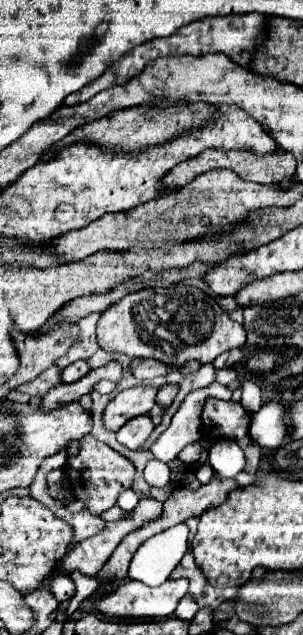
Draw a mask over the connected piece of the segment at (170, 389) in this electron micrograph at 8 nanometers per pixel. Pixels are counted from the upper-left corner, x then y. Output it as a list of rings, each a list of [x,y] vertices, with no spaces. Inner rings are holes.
[[[167,384],[160,387],[156,395],[157,404],[160,404],[164,408],[170,407],[179,390],[180,385],[178,384]]]

